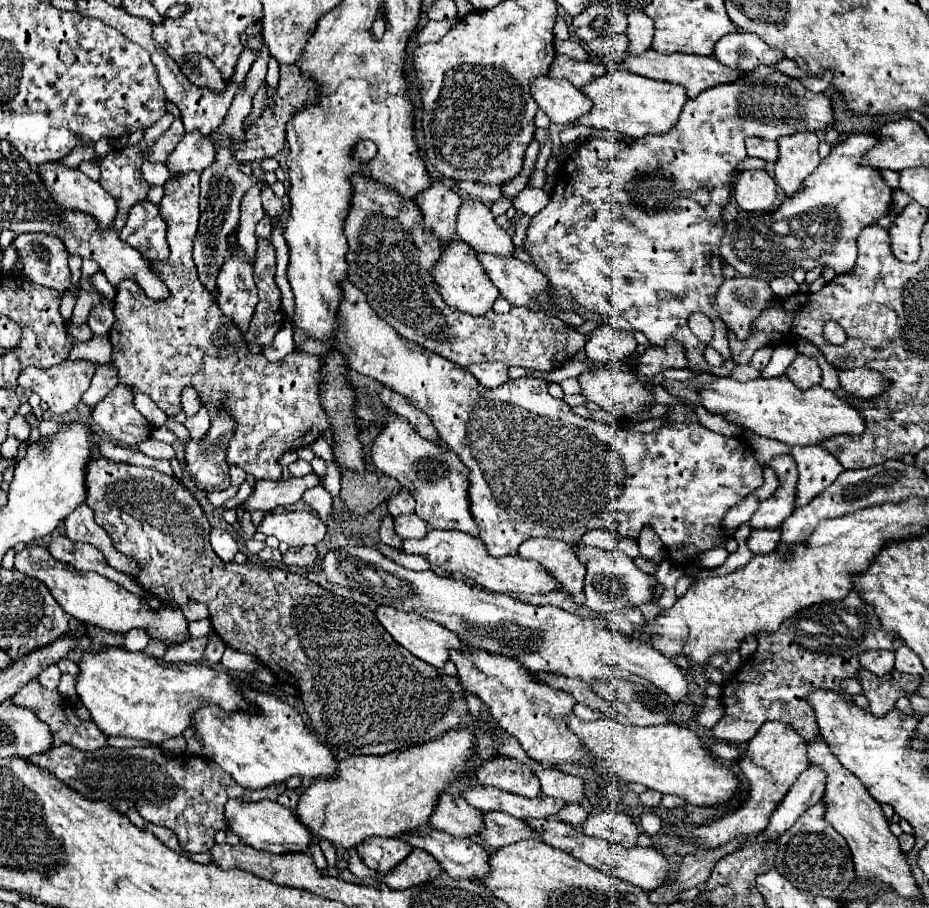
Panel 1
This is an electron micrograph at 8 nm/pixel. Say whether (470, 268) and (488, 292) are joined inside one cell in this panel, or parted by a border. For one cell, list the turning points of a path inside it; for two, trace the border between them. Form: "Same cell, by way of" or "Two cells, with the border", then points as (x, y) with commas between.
Same cell, by way of (482, 280)

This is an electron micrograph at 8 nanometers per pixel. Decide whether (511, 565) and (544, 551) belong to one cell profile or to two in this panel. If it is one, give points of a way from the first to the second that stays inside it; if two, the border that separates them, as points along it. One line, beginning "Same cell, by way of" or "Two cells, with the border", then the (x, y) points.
Two cells, with the border (517, 555), (529, 561), (539, 561), (544, 568), (548, 569), (552, 576), (556, 577), (556, 580), (561, 584), (562, 590)

